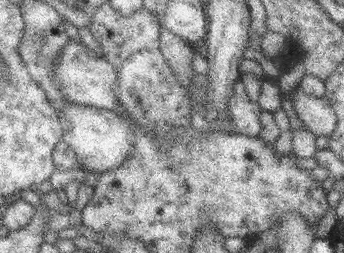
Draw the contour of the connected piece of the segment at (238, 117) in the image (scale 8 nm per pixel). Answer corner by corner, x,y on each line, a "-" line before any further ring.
241,82
235,84
232,97
226,102
230,117
234,121
234,134
259,137
262,131
260,123
261,109
257,103
252,103
244,91

